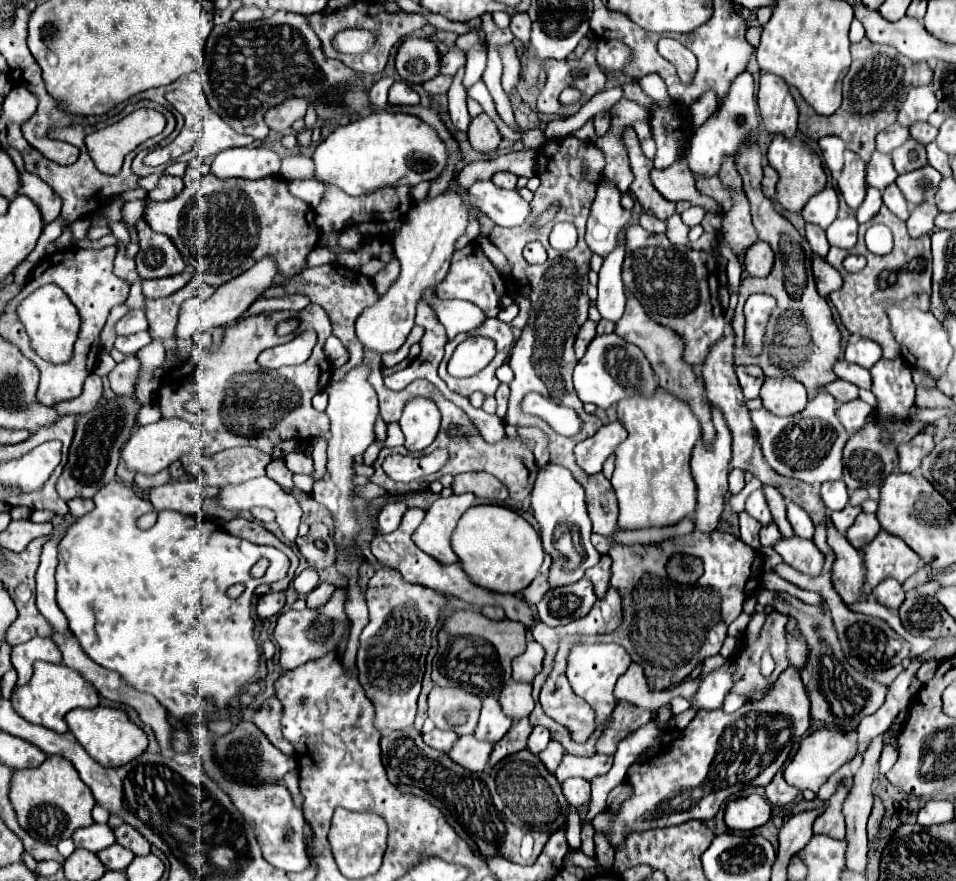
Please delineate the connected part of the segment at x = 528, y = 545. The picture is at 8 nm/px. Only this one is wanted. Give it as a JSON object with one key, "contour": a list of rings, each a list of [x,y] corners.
{"contour":[[[474,505],[458,521],[452,535],[452,549],[466,575],[480,587],[496,593],[518,593],[538,575],[544,561],[538,531],[516,511],[500,505]]]}

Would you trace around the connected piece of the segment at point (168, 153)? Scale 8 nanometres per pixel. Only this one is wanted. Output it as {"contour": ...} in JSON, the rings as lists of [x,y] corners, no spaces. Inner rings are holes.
{"contour":[[[174,139],[170,145],[148,153],[146,163],[148,163],[148,165],[162,165],[162,163],[168,163],[168,161],[172,161],[172,159],[176,159],[176,157],[180,157],[182,153],[188,153],[188,151],[190,151],[190,147],[182,147],[180,139]]]}

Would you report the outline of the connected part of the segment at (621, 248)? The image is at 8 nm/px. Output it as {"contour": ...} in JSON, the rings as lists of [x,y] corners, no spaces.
{"contour":[[[620,243],[606,259],[600,269],[598,277],[598,299],[596,299],[596,309],[600,311],[602,319],[608,321],[618,321],[624,313],[624,283],[620,277],[622,261],[626,255],[626,243]]]}

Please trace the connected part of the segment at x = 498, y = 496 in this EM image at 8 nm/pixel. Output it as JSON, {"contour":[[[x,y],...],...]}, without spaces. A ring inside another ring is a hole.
{"contour":[[[460,473],[454,477],[452,491],[456,495],[474,493],[478,499],[488,499],[492,503],[504,503],[508,499],[504,483],[488,473]]]}

